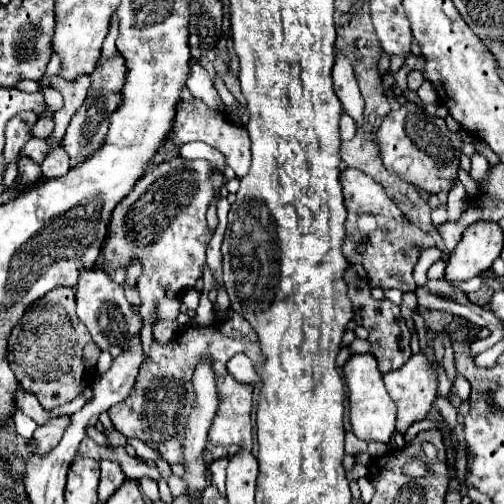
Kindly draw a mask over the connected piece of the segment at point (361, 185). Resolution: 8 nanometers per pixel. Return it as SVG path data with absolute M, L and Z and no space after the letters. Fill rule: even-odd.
M344 169L340 173L340 183L344 189L344 203L348 209L346 239L342 245L348 263L360 263L366 269L370 287L400 289L402 293L416 291L412 269L418 263L422 249L436 245L432 235L424 233L422 229L416 229L416 225L406 221L396 203L386 195L384 187L378 181L372 181L372 177L368 177L366 173L360 173L358 169ZM362 215L370 215L376 221L376 225L372 223L370 227L360 229L358 217Z

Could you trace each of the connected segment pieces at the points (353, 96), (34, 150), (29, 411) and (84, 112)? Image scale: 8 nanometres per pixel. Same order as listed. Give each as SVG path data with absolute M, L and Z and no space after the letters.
M336 51L336 63L332 69L332 77L334 77L334 91L344 111L356 121L356 125L360 125L362 111L364 111L364 99L360 95L358 81L354 77L354 65L350 57L344 55L342 51Z
M32 137L32 139L24 145L22 151L20 151L20 157L18 157L18 160L22 157L30 157L31 159L34 159L34 161L42 163L46 157L47 149L48 144L45 139Z
M18 389L18 393L16 393L16 403L20 405L18 409L24 411L28 417L32 417L38 425L44 425L44 423L56 419L54 415L50 415L48 409L44 409L44 407L38 403L36 397L32 397L30 393L24 393L22 389Z
M116 55L112 61L102 63L102 67L94 69L92 87L88 91L88 97L84 99L82 107L72 117L72 121L68 125L68 131L62 139L62 147L70 155L70 165L72 167L82 163L86 157L90 157L104 143L104 137L108 133L108 117L110 117L112 109L116 109L118 103L120 103L120 91L122 91L124 79L126 79L126 67L124 67L124 59L120 55Z

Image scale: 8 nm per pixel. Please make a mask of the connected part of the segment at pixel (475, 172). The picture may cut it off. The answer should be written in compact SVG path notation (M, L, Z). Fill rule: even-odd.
M474 153L472 155L472 177L476 177L476 179L480 179L484 173L488 171L488 161L486 161L486 157L482 157L480 153Z

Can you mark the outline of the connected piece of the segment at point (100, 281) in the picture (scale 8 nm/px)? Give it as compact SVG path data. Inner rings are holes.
M102 269L82 271L76 291L76 305L78 317L88 327L94 343L100 347L100 351L108 351L112 357L124 353L130 341L142 331L142 319L134 313L132 305L126 301L124 289L118 283L114 283Z

